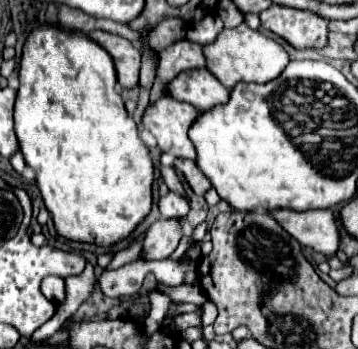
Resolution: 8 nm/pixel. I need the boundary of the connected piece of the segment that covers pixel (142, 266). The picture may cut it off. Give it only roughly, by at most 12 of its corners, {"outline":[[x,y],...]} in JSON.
{"outline":[[152,260],[104,270],[102,294],[122,298],[138,292]]}

